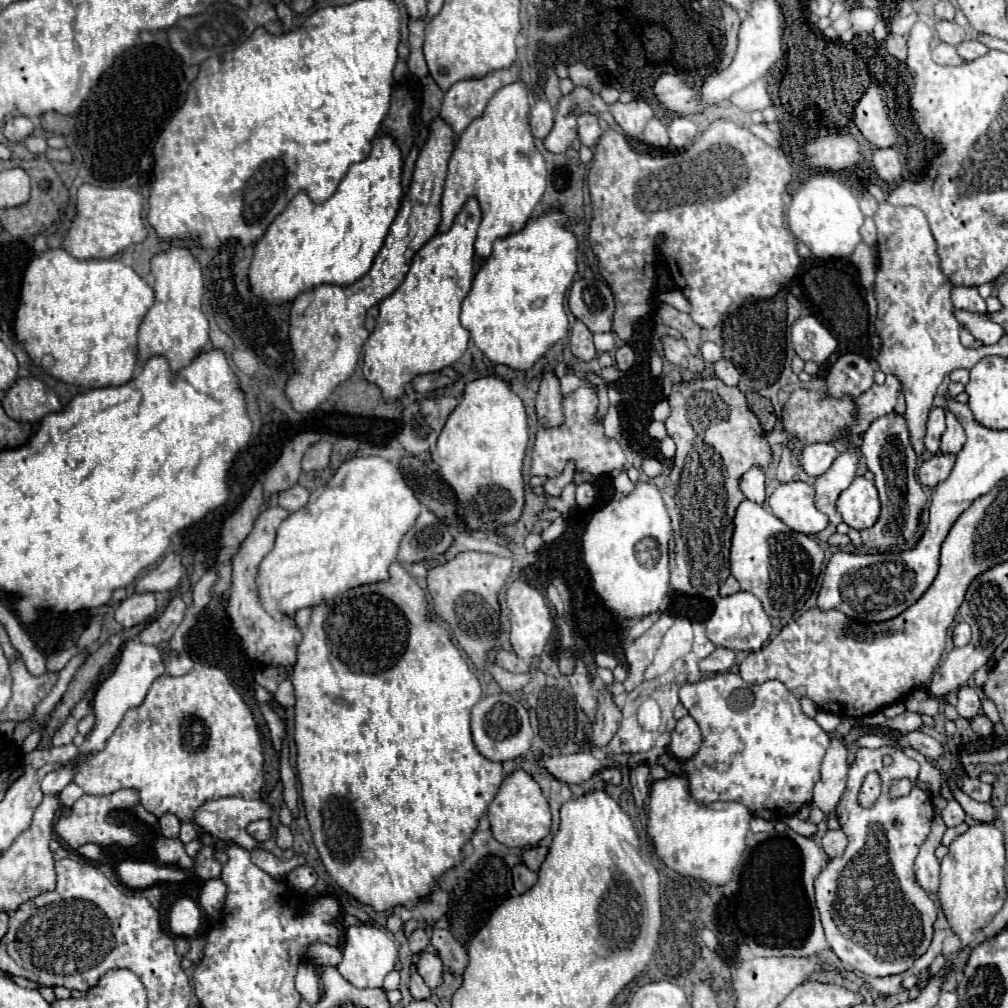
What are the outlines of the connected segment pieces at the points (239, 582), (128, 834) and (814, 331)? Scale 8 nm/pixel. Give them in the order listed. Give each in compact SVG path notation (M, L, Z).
M270 506L268 510L264 510L258 520L254 522L252 532L248 534L248 538L242 542L238 554L234 556L234 564L232 564L232 574L234 574L234 584L230 588L224 612L230 618L230 624L234 628L234 634L238 636L238 644L240 648L248 654L248 658L264 664L264 666L284 666L284 668L292 668L296 662L296 646L302 640L302 630L294 624L294 618L284 616L282 622L274 620L274 616L270 616L266 612L266 608L260 602L258 596L258 586L256 586L256 576L258 576L258 566L262 562L262 558L268 554L268 550L272 550L274 540L276 540L276 530L280 526L282 520L288 518L288 512L280 506Z
M126 790L122 792L114 792L108 796L88 796L84 794L74 806L70 816L64 816L62 820L58 820L56 824L56 834L70 846L70 848L80 848L84 844L95 843L102 846L109 846L113 844L122 844L122 846L138 846L140 848L140 838L126 826L112 825L108 820L108 814L112 810L132 810L134 806L138 806L138 796L134 790L130 790L130 796Z
M814 314L800 316L792 324L792 344L802 360L812 360L818 364L824 364L838 348L836 338Z

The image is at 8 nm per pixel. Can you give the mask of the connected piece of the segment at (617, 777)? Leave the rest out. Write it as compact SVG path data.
M610 766L610 768L606 768L606 770L600 770L598 776L600 776L604 782L608 782L608 784L620 784L620 782L622 782L622 774L620 774L620 770L614 768L614 766Z

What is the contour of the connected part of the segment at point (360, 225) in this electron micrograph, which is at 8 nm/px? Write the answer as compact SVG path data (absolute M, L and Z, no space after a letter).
M378 134L372 142L372 152L366 160L352 164L344 180L340 182L336 194L326 202L314 204L306 192L298 192L286 206L286 210L268 226L266 234L258 240L254 258L250 264L250 288L256 296L266 302L280 304L294 300L302 290L314 288L318 284L352 284L360 280L372 266L376 254L380 252L384 238L394 222L402 200L402 154L394 146L390 134Z

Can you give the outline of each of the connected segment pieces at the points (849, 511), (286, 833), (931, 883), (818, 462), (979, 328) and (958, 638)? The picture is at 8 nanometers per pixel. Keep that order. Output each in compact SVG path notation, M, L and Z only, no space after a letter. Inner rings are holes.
M858 476L840 494L836 510L842 514L844 522L854 530L874 526L874 522L880 518L880 498L874 482Z
M280 824L280 826L276 828L274 840L276 840L276 844L278 844L282 850L292 848L292 832L290 832L290 828L288 828L288 826L284 826L284 824Z
M934 816L932 832L928 840L920 846L918 858L916 858L916 882L926 890L926 892L936 892L938 890L938 872L940 872L940 862L934 856L934 850L942 844L942 836L946 832L946 824L942 822L942 816Z
M826 442L808 444L798 454L804 472L814 478L824 474L832 466L836 456L838 456L838 450L834 450L834 444L826 444Z
M956 310L956 318L974 334L976 340L980 340L982 344L996 344L1002 336L1004 336L1004 328L990 322L988 316L978 316L978 314L970 314L964 310Z
M958 622L954 626L954 644L966 646L968 642L970 642L970 626L966 626L966 622Z

